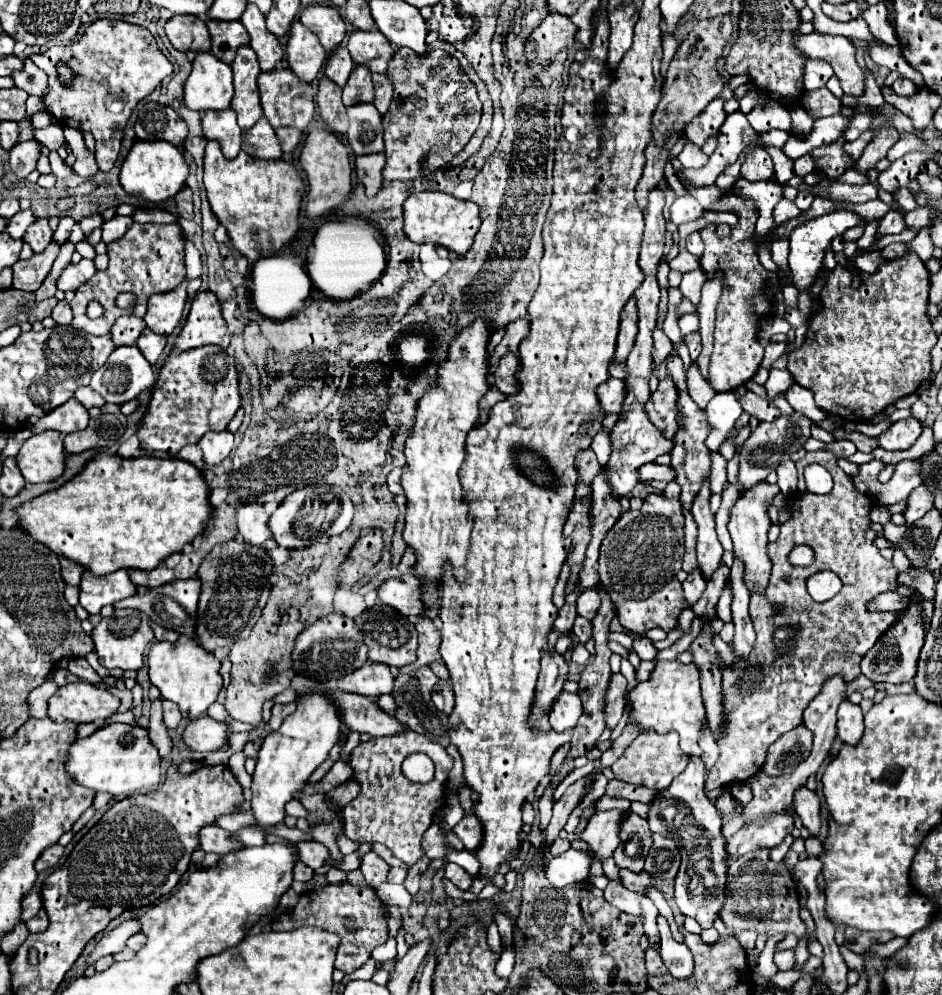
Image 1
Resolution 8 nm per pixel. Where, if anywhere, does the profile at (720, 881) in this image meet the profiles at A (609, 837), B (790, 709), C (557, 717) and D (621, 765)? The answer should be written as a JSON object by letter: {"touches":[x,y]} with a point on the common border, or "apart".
{"A":"apart","B":{"touches":[704,782]},"C":"apart","D":{"touches":[680,773]}}

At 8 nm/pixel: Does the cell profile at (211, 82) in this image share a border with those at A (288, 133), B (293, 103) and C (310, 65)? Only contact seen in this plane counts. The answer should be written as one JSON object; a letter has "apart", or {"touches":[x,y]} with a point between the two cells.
{"A":"apart","B":"apart","C":"apart"}

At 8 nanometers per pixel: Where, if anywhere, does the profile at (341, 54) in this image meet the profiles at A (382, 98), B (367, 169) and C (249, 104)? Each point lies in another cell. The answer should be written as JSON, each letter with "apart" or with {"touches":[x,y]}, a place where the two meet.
{"A":"apart","B":"apart","C":"apart"}

